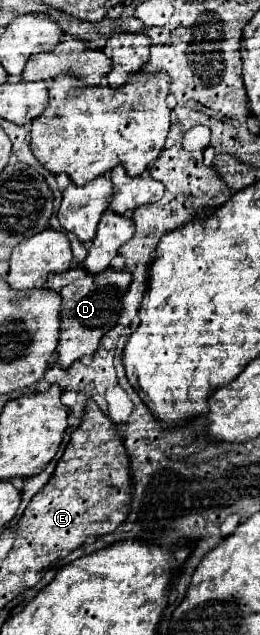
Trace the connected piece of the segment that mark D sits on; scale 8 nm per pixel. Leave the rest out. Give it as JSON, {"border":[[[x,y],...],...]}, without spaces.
{"border":[[[72,267],[66,273],[52,273],[48,277],[48,287],[58,291],[62,297],[62,325],[60,325],[60,343],[58,343],[58,363],[62,369],[68,369],[74,361],[84,355],[92,355],[104,333],[116,325],[122,311],[122,297],[132,283],[132,273],[116,271],[112,267],[104,269],[98,275],[86,273],[84,267]]]}

